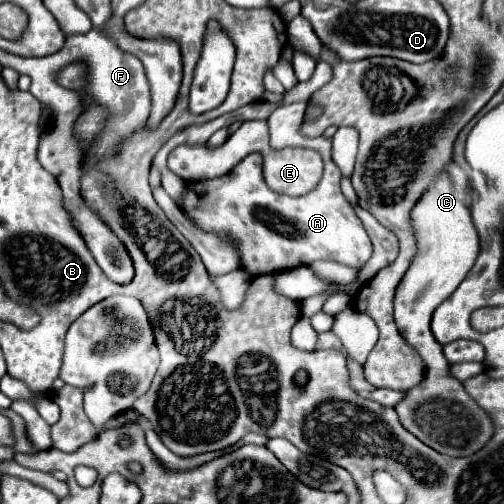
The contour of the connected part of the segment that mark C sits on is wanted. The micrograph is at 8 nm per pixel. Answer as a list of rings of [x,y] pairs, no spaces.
[[[450,160],[438,172],[432,186],[422,194],[422,198],[412,208],[412,226],[414,226],[414,230],[418,230],[418,252],[416,252],[414,260],[410,262],[410,268],[406,270],[402,282],[398,284],[396,310],[394,310],[394,318],[396,318],[396,326],[398,326],[400,334],[420,354],[420,358],[426,364],[426,374],[424,374],[422,382],[416,384],[414,388],[410,388],[406,392],[406,396],[400,400],[400,404],[394,406],[394,410],[400,418],[400,424],[408,432],[412,432],[418,440],[422,440],[426,446],[434,448],[436,452],[448,454],[448,456],[472,456],[492,436],[492,422],[490,422],[488,414],[482,408],[478,408],[478,404],[464,392],[462,384],[450,376],[450,364],[446,362],[446,358],[442,354],[442,346],[436,342],[436,338],[430,330],[430,320],[432,320],[434,310],[458,288],[458,284],[466,278],[468,270],[474,266],[474,262],[478,258],[478,250],[480,250],[478,232],[470,218],[470,202],[472,202],[472,196],[470,196],[468,176],[458,166],[458,162]]]

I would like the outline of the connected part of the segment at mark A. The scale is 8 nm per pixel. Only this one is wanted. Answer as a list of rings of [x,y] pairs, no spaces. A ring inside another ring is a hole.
[[[288,104],[272,112],[268,118],[270,146],[272,148],[312,148],[324,160],[324,176],[318,186],[306,196],[280,196],[272,192],[262,176],[262,156],[246,156],[230,174],[188,184],[182,210],[200,228],[208,232],[226,232],[238,240],[242,266],[252,276],[272,274],[280,268],[308,266],[314,260],[334,260],[350,268],[362,268],[372,256],[372,244],[358,216],[352,212],[350,202],[340,190],[342,172],[332,160],[332,140],[326,136],[306,138],[300,134],[300,118],[304,118],[306,104]]]

